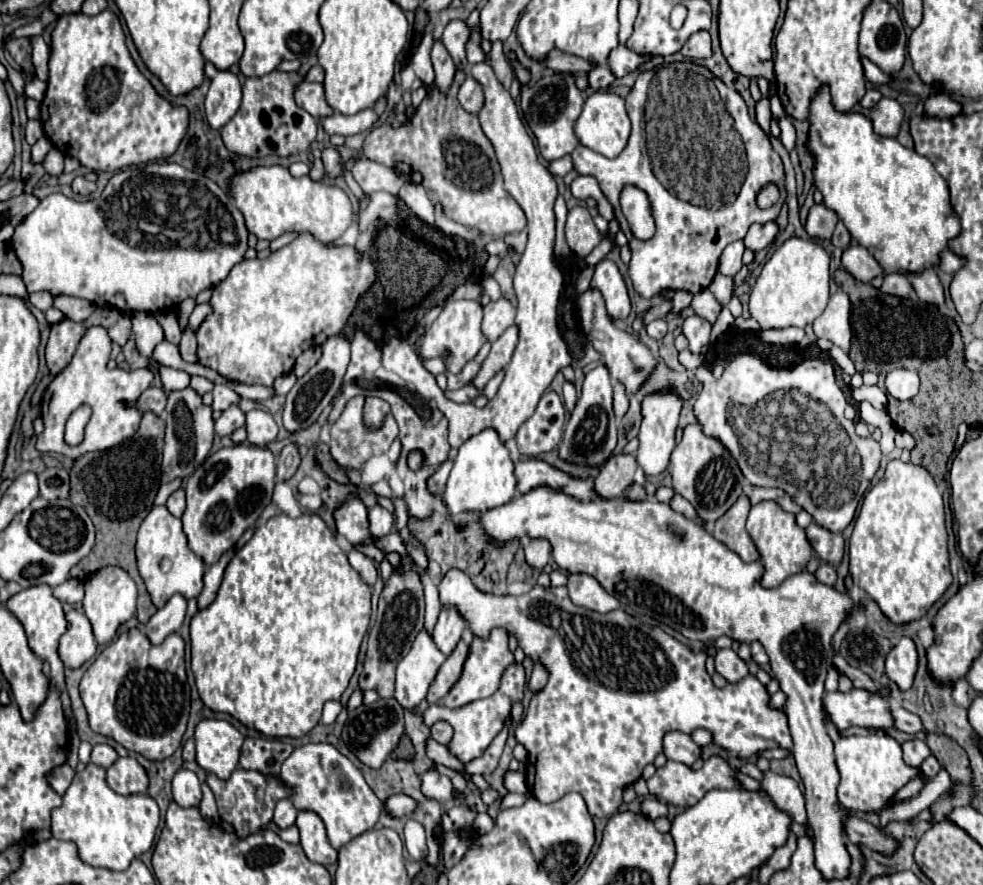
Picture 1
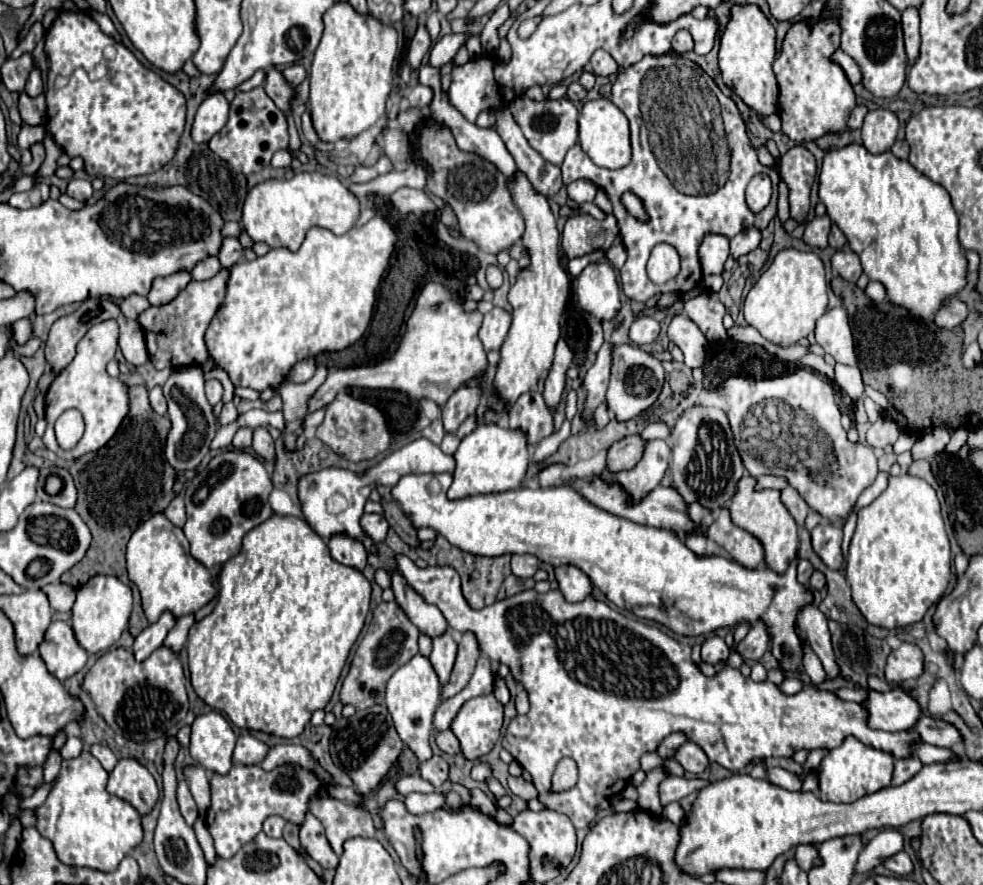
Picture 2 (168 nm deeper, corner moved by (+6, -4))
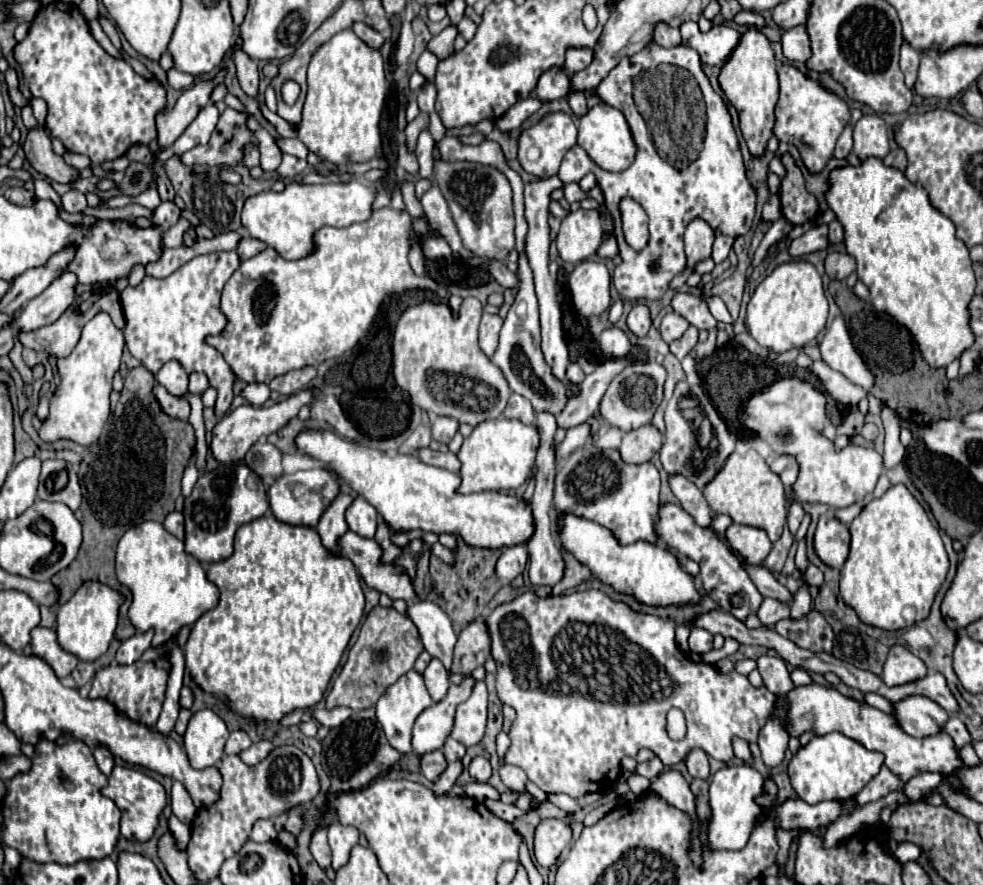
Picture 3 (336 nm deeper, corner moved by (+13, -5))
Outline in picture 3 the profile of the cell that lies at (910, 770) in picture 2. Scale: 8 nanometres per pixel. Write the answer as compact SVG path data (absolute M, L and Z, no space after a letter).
M882 768L880 774L874 776L874 778L868 782L868 786L866 786L860 794L854 796L854 800L856 800L860 806L864 806L864 804L868 804L868 802L876 802L876 800L884 798L886 794L898 790L900 786L902 786L902 780L898 780L898 776L894 776L894 772L890 772L888 768Z

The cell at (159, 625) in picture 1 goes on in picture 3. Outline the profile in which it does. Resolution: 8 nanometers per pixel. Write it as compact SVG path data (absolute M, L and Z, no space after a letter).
M154 630L148 632L138 632L132 638L128 638L126 642L122 642L122 646L116 652L116 662L118 664L134 664L136 660L140 660L142 652L150 646L154 636Z

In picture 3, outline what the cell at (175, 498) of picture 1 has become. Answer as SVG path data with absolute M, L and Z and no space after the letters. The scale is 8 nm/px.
M170 512L168 516L166 516L166 520L164 520L164 528L170 532L170 534L174 534L176 538L184 538L184 518L182 518L182 514L180 512Z

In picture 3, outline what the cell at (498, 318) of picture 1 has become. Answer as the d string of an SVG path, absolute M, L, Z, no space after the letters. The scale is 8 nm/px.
M484 314L480 322L480 348L486 356L492 356L498 346L498 334L502 328L502 318L498 314Z

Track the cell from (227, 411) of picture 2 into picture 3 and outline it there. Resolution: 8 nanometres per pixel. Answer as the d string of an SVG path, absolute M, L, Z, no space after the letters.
M234 250L230 252L212 252L206 256L196 256L186 262L180 270L168 278L150 278L144 276L140 286L126 288L120 294L122 310L126 316L126 346L134 358L142 362L150 372L158 372L166 362L176 360L188 374L204 373L210 380L210 386L218 390L218 400L214 404L216 418L222 418L232 402L232 384L234 374L224 362L222 354L208 346L204 338L208 334L218 334L226 326L226 318L220 312L220 292L234 270L240 266L240 258Z

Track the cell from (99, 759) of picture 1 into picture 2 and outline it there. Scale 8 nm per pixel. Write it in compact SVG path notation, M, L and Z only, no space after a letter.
M91 745L89 751L91 751L91 755L97 757L97 761L103 765L105 771L113 771L113 767L117 763L117 757L113 755L113 751L109 747L105 747L105 745Z

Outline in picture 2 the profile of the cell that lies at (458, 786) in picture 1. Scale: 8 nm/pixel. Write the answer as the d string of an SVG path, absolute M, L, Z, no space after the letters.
M415 655L407 665L399 667L397 673L387 683L387 709L393 717L395 729L401 737L401 741L417 755L417 759L423 763L429 759L431 747L429 747L429 735L431 735L431 721L433 711L441 703L441 685L437 683L437 673L433 671L431 663L423 655Z

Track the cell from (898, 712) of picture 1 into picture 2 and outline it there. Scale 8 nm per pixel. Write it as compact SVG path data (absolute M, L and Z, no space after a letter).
M921 717L915 731L921 735L921 739L929 745L937 747L955 747L963 743L961 733L947 721L939 717Z

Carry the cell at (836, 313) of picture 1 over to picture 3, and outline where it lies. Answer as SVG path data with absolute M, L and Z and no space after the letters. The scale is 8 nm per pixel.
M836 316L832 320L832 324L826 328L826 334L824 334L818 348L820 348L822 360L830 368L842 372L848 380L864 386L866 390L872 388L874 376L866 368L866 364L862 362L856 348L852 346L852 340L850 340L850 334L846 330L846 324L844 324L842 316Z

